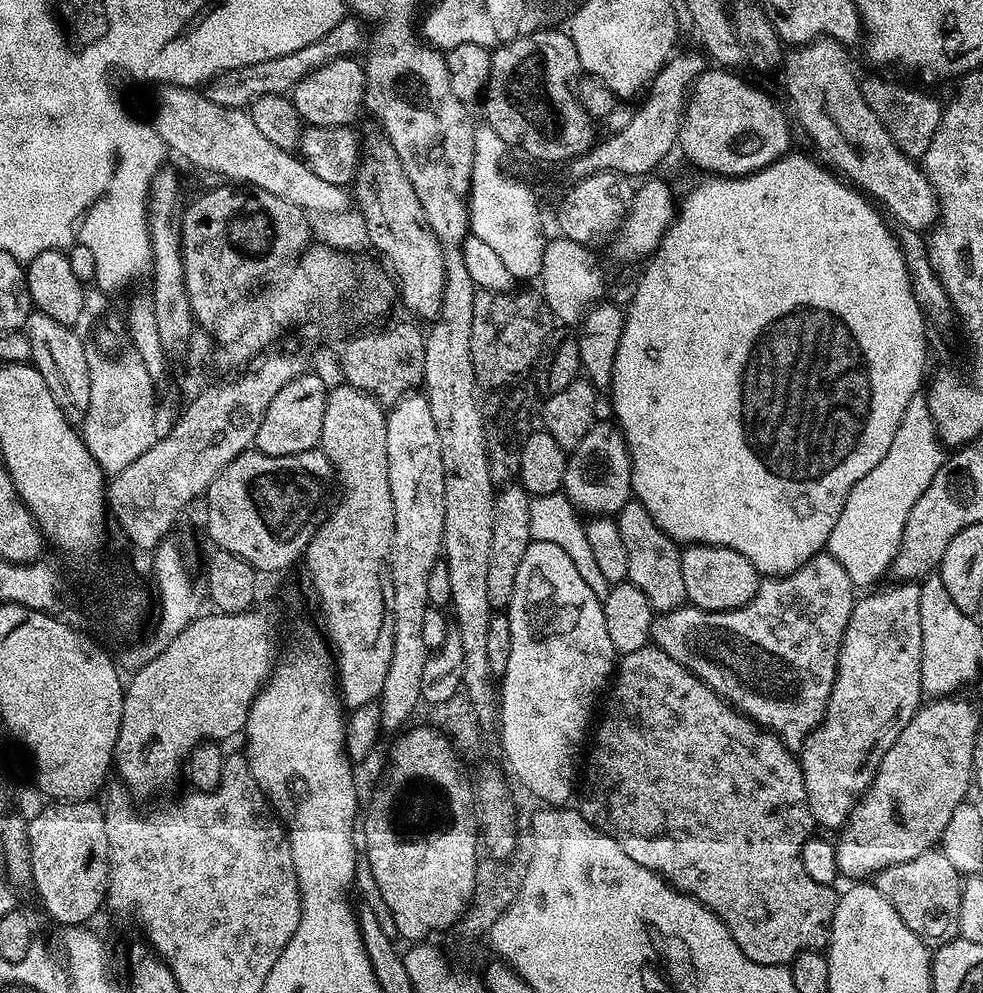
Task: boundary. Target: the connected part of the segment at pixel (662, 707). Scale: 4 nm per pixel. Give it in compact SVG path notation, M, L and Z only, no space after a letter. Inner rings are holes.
M647 646L619 657L614 683L607 696L608 705L604 708L604 717L600 725L598 720L594 728L596 745L588 756L588 769L582 772L584 789L578 792L578 811L586 818L586 822L593 824L598 831L614 837L618 846L626 850L626 858L634 858L638 866L646 866L646 870L658 874L669 886L687 896L693 896L699 904L706 906L730 930L746 958L759 964L788 966L798 954L827 949L838 892L831 884L814 882L814 878L810 878L802 866L802 846L813 835L814 821L800 773L800 761L793 749L787 748L774 733L761 728L749 716L732 707L686 666L674 662L670 654L655 646Z

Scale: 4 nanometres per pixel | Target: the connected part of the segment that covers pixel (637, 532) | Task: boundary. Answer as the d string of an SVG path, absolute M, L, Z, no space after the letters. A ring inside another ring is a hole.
M633 498L625 502L622 510L615 513L618 534L622 534L622 543L626 546L628 562L627 581L646 596L653 613L672 612L675 608L685 607L688 595L686 582L682 582L681 549L676 541L671 540L663 530L650 518L646 506Z

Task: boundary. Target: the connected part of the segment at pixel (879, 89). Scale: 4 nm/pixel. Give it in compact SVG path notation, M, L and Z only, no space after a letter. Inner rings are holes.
M865 75L861 79L860 89L862 90L862 98L866 98L866 106L870 106L870 110L874 110L874 114L878 114L878 122L882 122L882 126L886 126L886 130L890 134L890 138L894 138L898 150L902 150L907 156L913 158L924 157L926 150L930 150L930 142L940 125L941 101L936 101L928 92L919 92L918 89L911 88L908 84L887 80L884 76L867 77Z

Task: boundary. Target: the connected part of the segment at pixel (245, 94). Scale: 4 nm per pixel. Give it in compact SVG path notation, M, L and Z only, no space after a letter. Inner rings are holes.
M355 14L345 15L344 19L338 22L338 26L334 26L334 30L330 30L330 34L318 38L318 42L310 42L310 46L302 46L302 50L293 50L291 54L282 54L282 58L266 58L266 62L254 62L250 66L235 68L216 76L213 80L208 81L206 95L210 98L210 102L218 102L218 106L247 109L253 100L262 98L266 94L283 96L291 93L294 85L302 82L302 78L306 78L306 74L318 70L331 60L351 57L360 47L363 49L369 40L370 32L365 21Z

